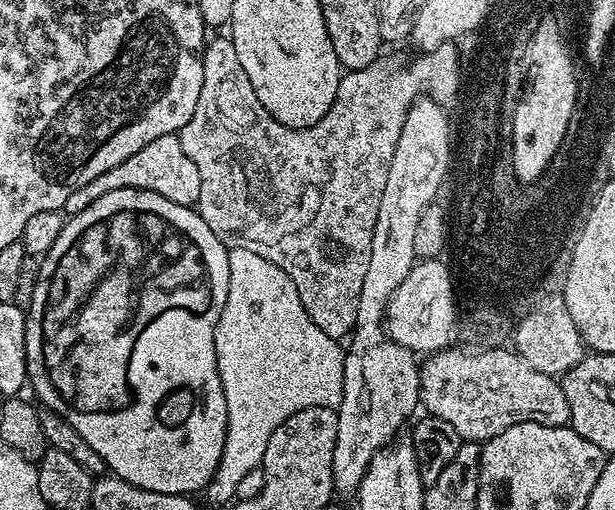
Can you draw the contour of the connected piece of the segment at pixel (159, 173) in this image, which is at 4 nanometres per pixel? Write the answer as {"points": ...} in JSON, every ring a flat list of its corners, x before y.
{"points":[[178,134,159,135,159,139,151,139,151,143,139,147,131,159,115,163,111,171,103,171,103,175,95,175,91,183,83,183,79,191,71,191,64,212,72,215,83,211,83,207,91,207,95,199,120,189,151,191,155,195,163,195,163,199,171,199,171,203,193,207,199,199,199,167,195,167,195,163,191,163,191,158,187,156,187,151,183,151,183,143]]}

